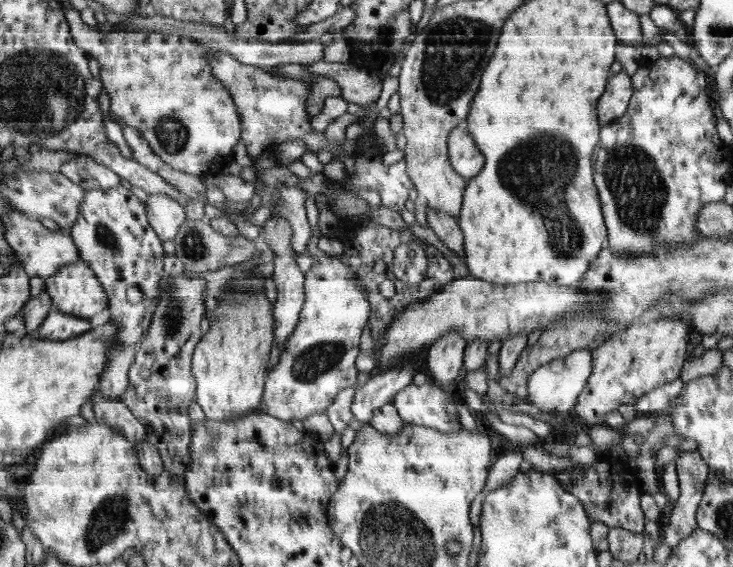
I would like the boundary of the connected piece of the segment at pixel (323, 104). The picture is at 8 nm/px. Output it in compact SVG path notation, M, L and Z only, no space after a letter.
M283 64L281 66L281 76L283 78L303 78L303 80L305 78L315 78L317 84L315 84L313 94L309 96L309 106L307 106L311 118L325 112L329 98L343 98L343 88L341 88L341 84L337 80L327 78L327 76L309 74L307 66L301 66L301 64Z

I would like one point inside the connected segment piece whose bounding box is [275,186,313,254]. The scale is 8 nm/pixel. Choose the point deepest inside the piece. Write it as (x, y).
(293, 206)

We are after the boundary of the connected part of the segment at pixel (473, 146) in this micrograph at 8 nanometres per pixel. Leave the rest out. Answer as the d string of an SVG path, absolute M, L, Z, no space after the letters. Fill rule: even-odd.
M465 122L449 134L449 162L455 168L455 172L465 180L479 176L485 168L483 152L471 138L471 132L467 130Z

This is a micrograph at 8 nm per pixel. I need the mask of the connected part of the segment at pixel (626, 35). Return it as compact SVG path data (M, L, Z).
M609 2L607 14L611 18L611 26L623 46L637 46L643 38L639 28L639 14L623 8L621 2Z

